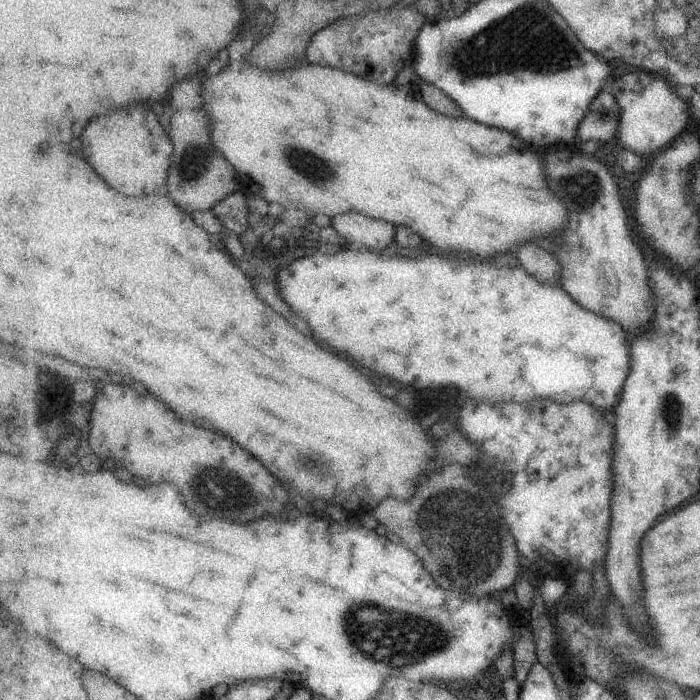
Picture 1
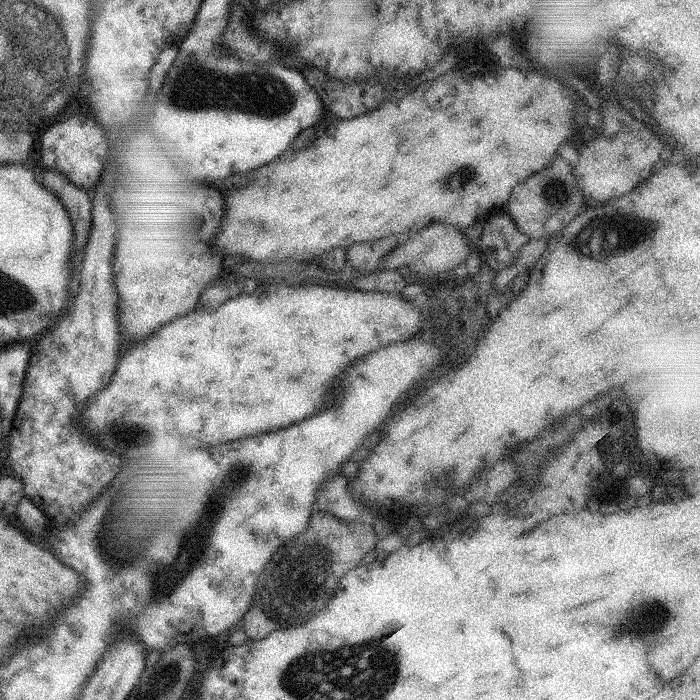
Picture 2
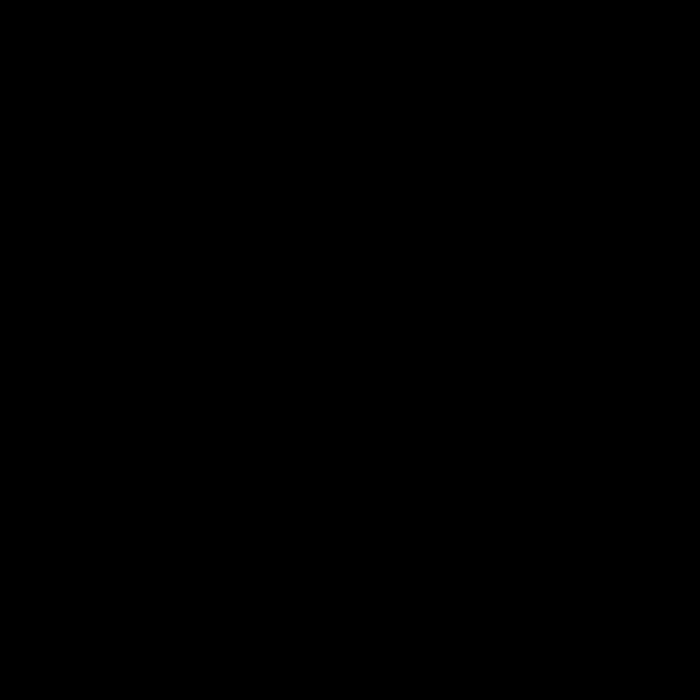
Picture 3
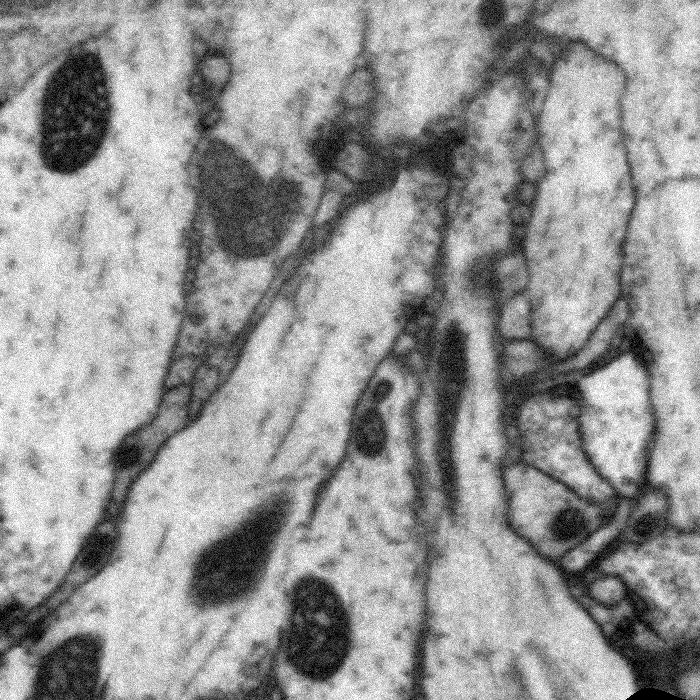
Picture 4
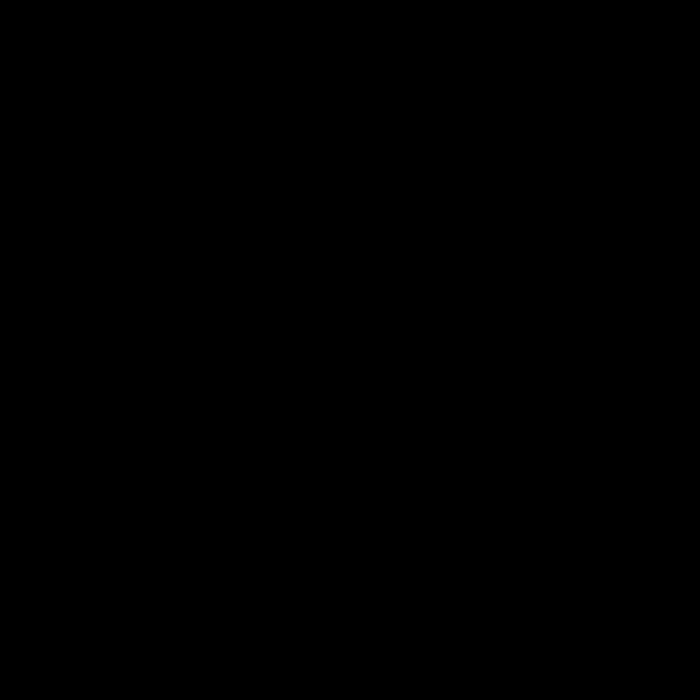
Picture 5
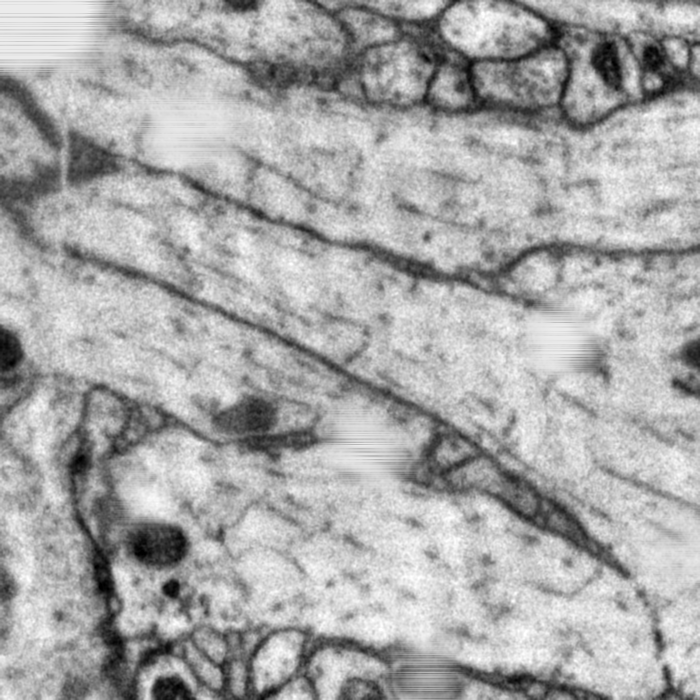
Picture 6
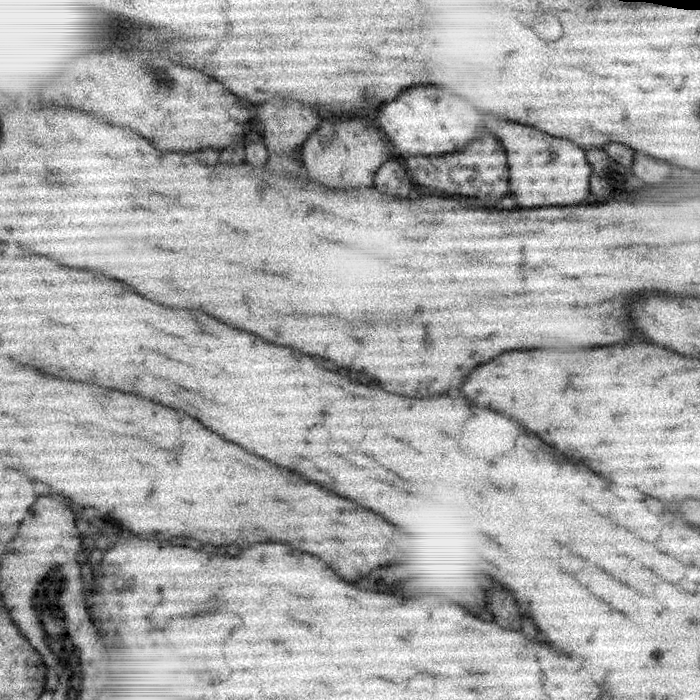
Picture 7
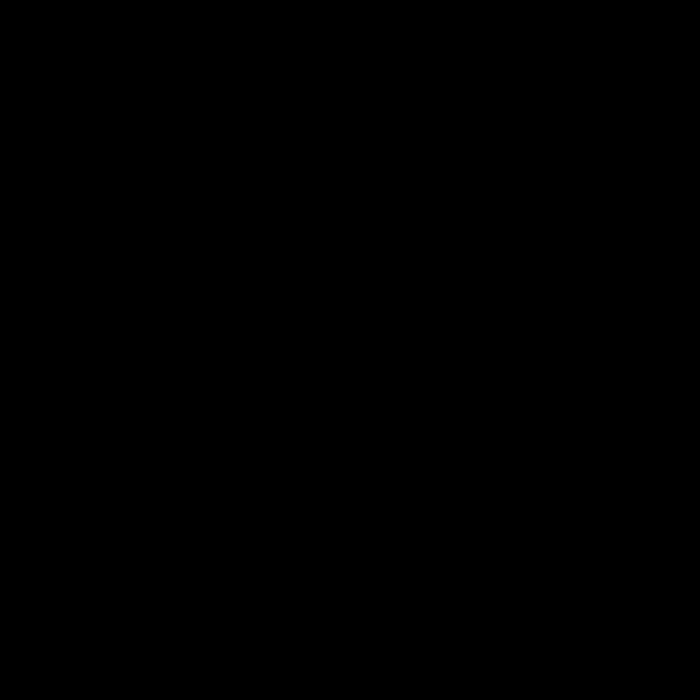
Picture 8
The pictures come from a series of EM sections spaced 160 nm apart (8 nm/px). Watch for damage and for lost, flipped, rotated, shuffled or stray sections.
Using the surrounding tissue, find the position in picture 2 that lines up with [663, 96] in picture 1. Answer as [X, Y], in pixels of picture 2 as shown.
[71, 144]

